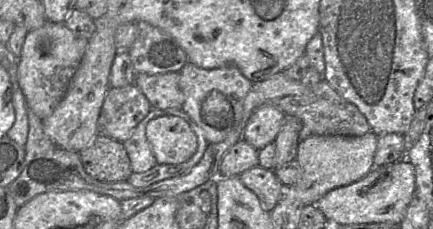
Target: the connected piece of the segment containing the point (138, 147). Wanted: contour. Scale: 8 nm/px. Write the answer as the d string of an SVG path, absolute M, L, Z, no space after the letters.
M182 106L180 108L165 110L152 108L138 123L131 136L122 142L128 154L132 172L145 172L158 164L146 138L146 126L152 119L165 115L178 116L183 118L187 123L188 121L194 122L194 120L183 111Z

